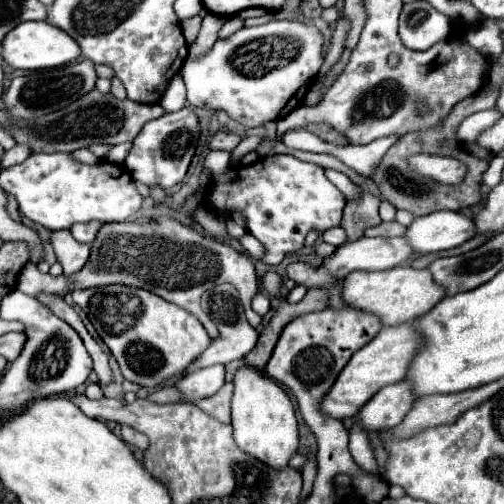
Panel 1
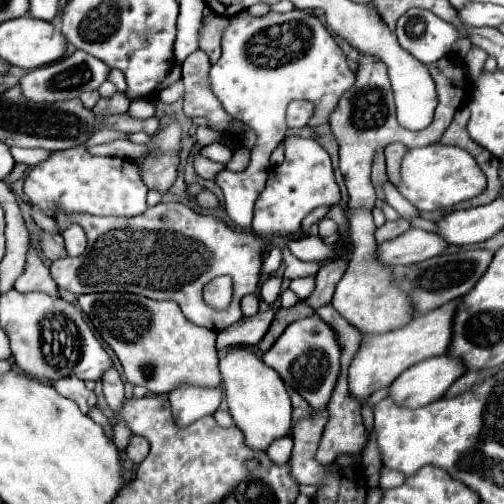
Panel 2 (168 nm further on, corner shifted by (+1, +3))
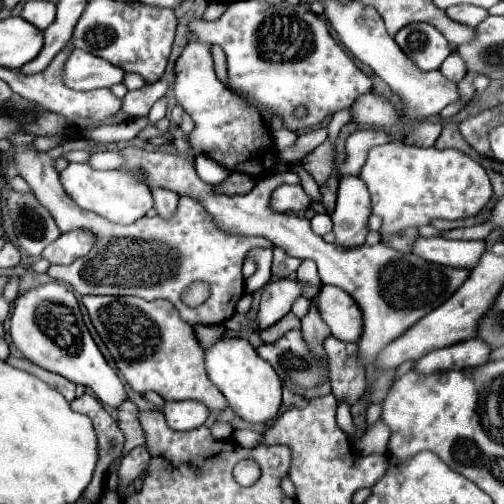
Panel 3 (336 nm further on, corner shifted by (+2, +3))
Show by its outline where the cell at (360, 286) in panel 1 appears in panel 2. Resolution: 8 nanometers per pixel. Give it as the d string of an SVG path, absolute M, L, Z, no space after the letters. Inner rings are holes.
M352 210L350 212L350 236L354 244L354 256L342 276L342 280L336 284L336 292L332 298L332 306L336 312L346 318L354 328L358 328L362 334L382 334L392 328L404 326L404 322L412 320L408 316L408 300L400 296L400 288L392 284L392 272L376 262L375 241L376 226L372 222L372 214L366 210Z

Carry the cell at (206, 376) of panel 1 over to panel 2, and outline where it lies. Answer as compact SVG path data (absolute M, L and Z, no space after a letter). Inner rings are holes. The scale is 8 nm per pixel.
M184 386L184 388L170 392L168 400L172 406L172 416L176 420L176 426L184 428L204 416L214 414L220 406L222 392L220 388Z

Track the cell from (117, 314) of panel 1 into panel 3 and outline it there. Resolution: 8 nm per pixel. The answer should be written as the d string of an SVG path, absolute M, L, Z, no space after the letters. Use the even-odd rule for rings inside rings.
M83 296L81 302L101 340L107 344L119 372L135 392L143 394L153 390L163 400L199 400L207 404L209 410L223 410L227 406L221 390L211 384L205 374L205 350L193 326L181 320L169 300L147 302L137 296Z

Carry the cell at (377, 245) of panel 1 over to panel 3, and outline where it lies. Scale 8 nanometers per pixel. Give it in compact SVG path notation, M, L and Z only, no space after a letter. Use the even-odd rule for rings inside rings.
M419 236L413 242L411 250L423 260L471 270L477 266L481 254L485 252L485 242L483 240L463 242L463 240L445 240L441 236L435 238Z

